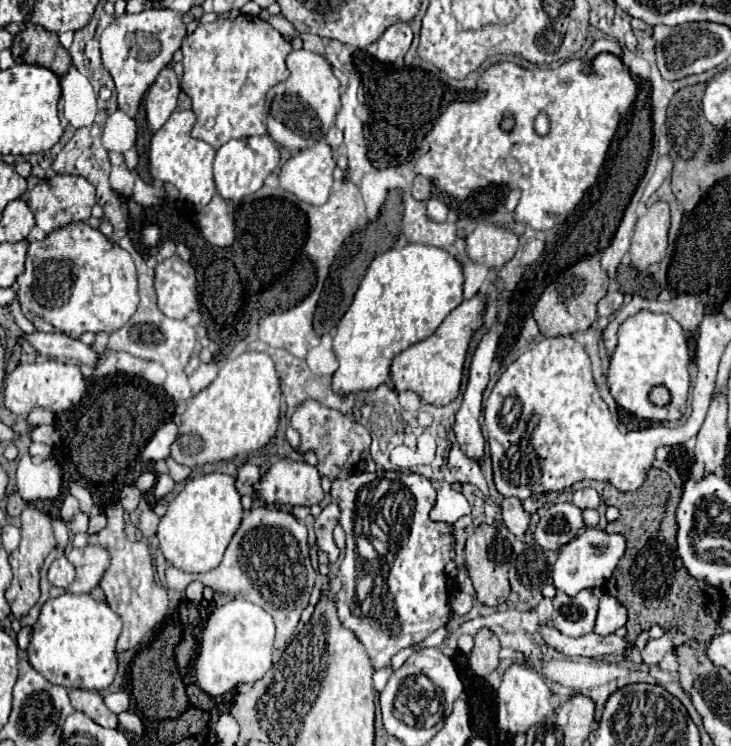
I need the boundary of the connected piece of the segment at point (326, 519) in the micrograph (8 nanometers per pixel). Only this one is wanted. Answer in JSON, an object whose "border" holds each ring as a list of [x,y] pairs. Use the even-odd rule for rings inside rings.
{"border":[[[330,502],[328,506],[322,508],[322,514],[316,518],[314,522],[314,530],[316,530],[316,542],[318,542],[318,548],[328,554],[330,562],[336,562],[338,558],[338,548],[334,544],[334,538],[332,538],[332,530],[336,528],[338,524],[338,516],[340,516],[340,510],[338,510],[338,504],[336,502]]]}

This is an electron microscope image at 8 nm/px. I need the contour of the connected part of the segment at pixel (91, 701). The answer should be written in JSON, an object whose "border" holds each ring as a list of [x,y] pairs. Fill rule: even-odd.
{"border":[[[76,688],[76,690],[70,690],[70,700],[72,700],[74,710],[84,712],[96,724],[104,728],[118,728],[118,716],[106,708],[100,692]]]}

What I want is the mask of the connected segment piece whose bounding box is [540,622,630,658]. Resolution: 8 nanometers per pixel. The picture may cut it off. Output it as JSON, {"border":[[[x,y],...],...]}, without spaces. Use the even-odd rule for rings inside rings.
{"border":[[[546,622],[540,624],[540,634],[548,646],[552,646],[554,650],[566,656],[586,656],[586,658],[596,658],[596,656],[606,656],[606,654],[624,656],[624,650],[630,648],[630,644],[616,634],[600,636],[596,632],[590,632],[586,636],[572,638],[572,636],[564,636],[562,632],[554,630]]]}

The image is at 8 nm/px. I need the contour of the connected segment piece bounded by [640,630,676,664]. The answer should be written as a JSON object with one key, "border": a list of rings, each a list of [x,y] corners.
{"border":[[[670,630],[668,634],[664,634],[658,640],[652,640],[650,638],[648,644],[640,650],[642,660],[646,664],[658,664],[662,660],[662,656],[666,654],[666,650],[672,650],[674,648],[674,640],[676,640],[676,630]]]}

